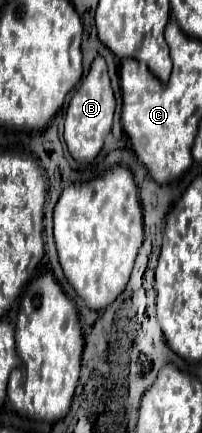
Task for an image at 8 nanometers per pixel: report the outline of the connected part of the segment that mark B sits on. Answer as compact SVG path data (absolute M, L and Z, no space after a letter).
M97 55L95 61L91 63L91 69L89 69L87 77L83 79L81 87L77 89L77 93L73 93L71 103L67 107L67 117L65 117L65 141L67 141L69 153L77 161L95 159L95 155L103 147L107 133L111 131L113 113L115 113L115 97L113 97L109 73L107 73L107 63L101 55Z

